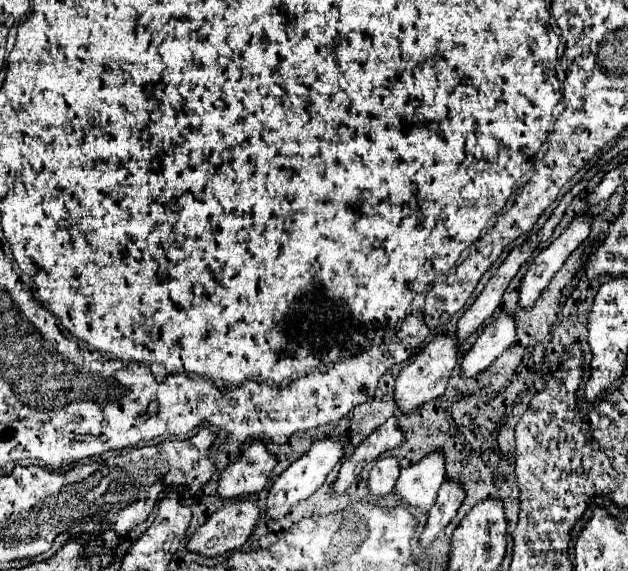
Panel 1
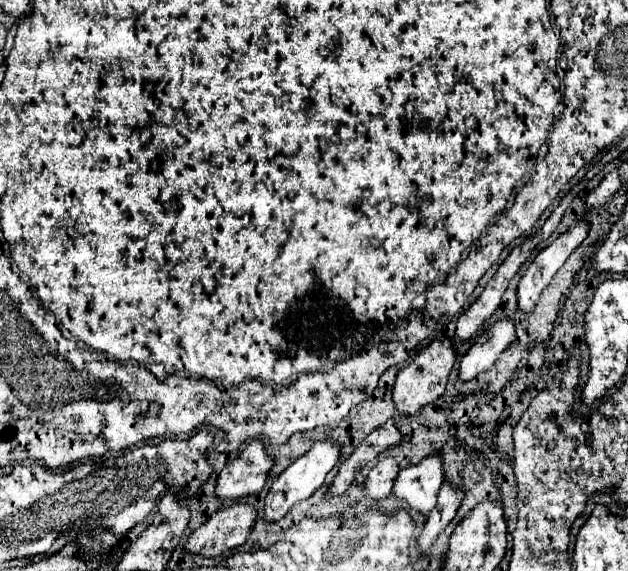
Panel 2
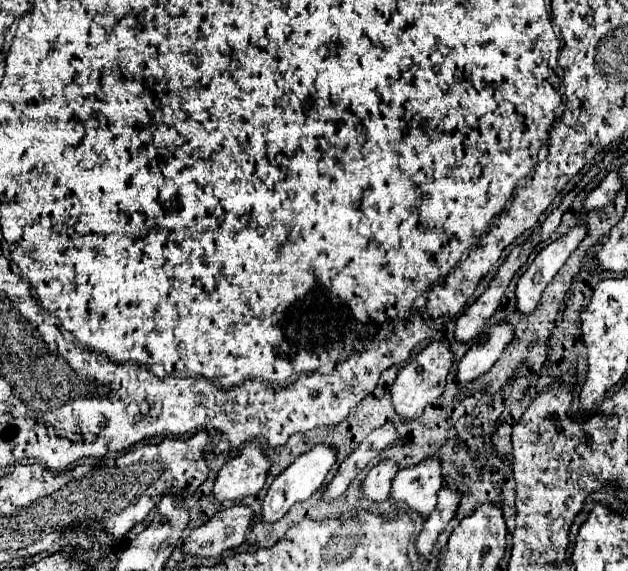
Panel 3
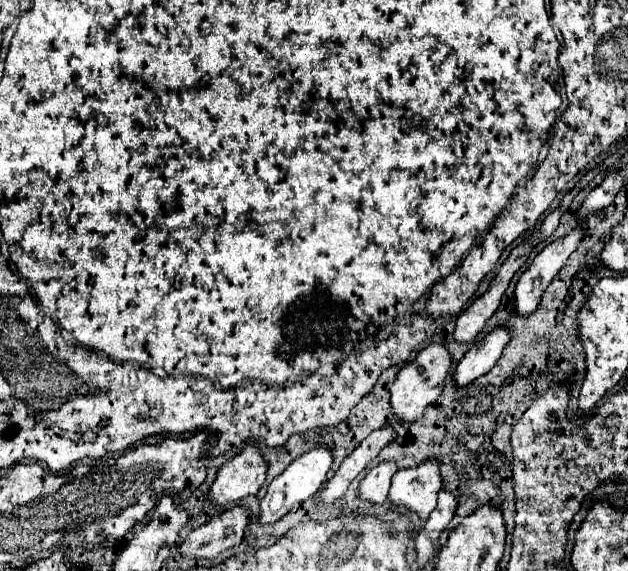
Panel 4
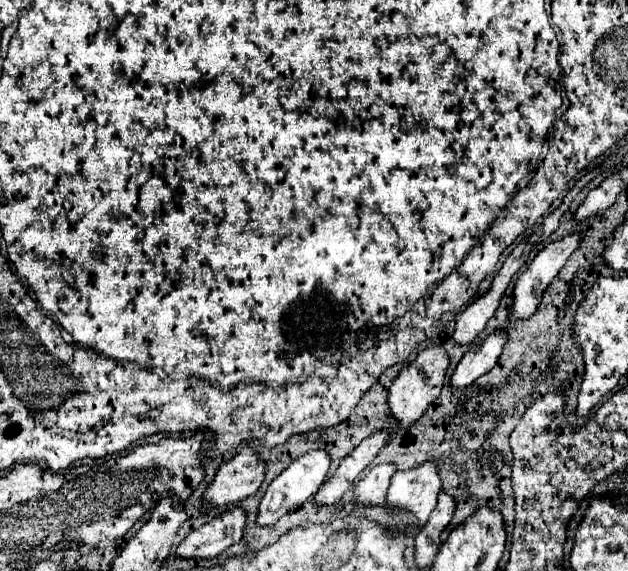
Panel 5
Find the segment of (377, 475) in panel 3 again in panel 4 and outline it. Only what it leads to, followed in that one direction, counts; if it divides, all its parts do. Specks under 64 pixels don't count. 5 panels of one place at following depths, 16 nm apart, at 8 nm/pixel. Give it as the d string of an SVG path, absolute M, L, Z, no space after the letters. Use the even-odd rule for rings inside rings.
M384 462L374 466L358 484L356 494L360 500L364 502L372 502L372 504L382 504L386 502L386 494L390 488L390 478L396 472L396 464L394 462Z

